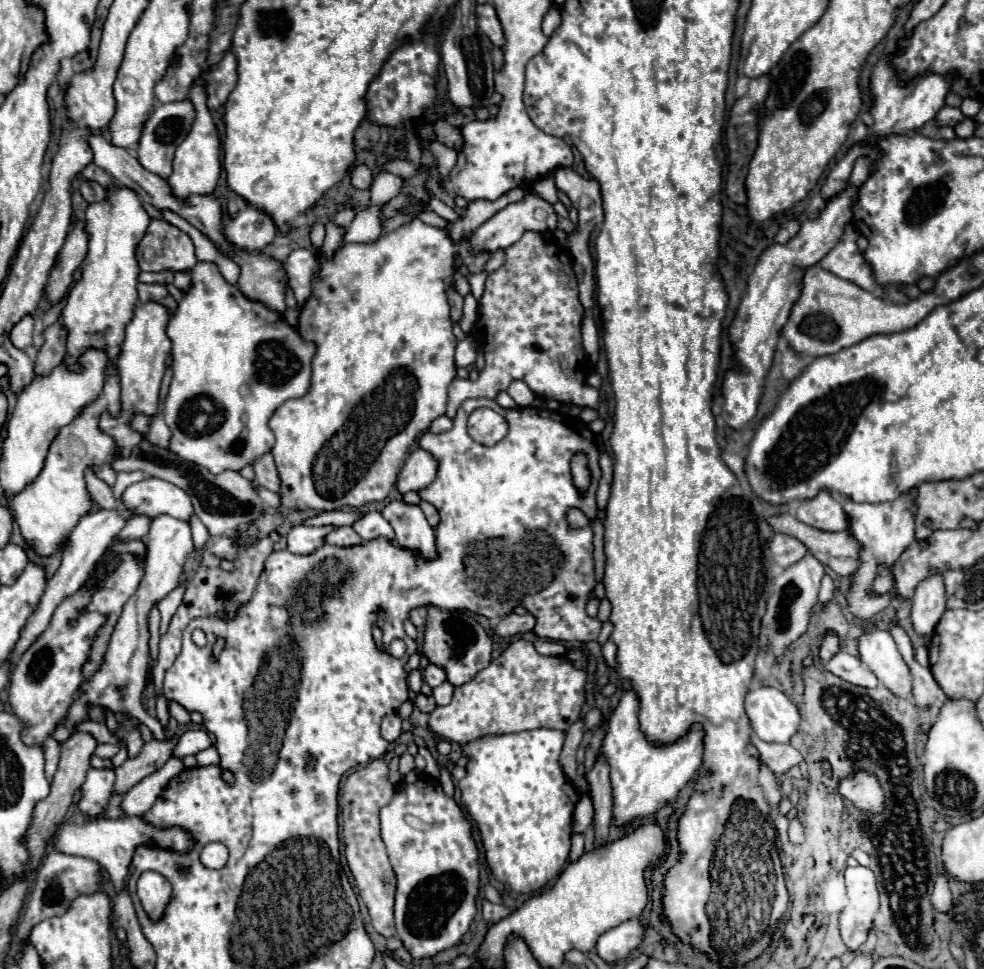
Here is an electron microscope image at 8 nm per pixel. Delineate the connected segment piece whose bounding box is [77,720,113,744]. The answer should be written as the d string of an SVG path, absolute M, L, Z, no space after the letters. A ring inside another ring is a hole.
M81 722L79 726L77 726L77 730L85 730L85 732L89 732L89 734L93 734L101 744L105 744L105 742L113 742L113 736L111 736L111 732L107 730L107 726L103 724L103 722Z

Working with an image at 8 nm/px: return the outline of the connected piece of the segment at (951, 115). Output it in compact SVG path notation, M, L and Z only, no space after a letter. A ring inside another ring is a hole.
M943 106L939 112L937 112L937 124L939 126L955 126L957 122L961 122L965 116L959 108L953 108L953 106Z

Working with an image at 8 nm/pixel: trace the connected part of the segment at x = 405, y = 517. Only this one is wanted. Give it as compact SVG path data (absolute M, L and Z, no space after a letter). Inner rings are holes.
M393 500L383 508L383 518L393 526L397 534L395 544L399 548L409 548L425 560L437 558L435 532L419 506Z

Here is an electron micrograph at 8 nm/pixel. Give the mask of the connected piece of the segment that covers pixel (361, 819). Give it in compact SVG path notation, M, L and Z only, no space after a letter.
M371 760L367 766L361 766L343 784L339 806L343 820L343 842L345 842L345 858L349 870L355 878L359 898L365 902L373 928L385 936L395 936L395 918L393 918L393 898L395 898L395 872L389 864L385 844L379 834L379 810L389 804L393 798L395 786L387 780L389 766L385 760Z

